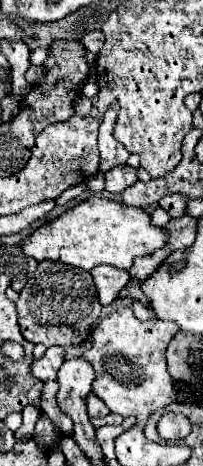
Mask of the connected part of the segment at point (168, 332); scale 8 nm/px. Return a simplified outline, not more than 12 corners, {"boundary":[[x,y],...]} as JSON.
{"boundary":[[125,301],[81,357],[93,393],[145,425],[177,401],[165,363],[179,327]]}

